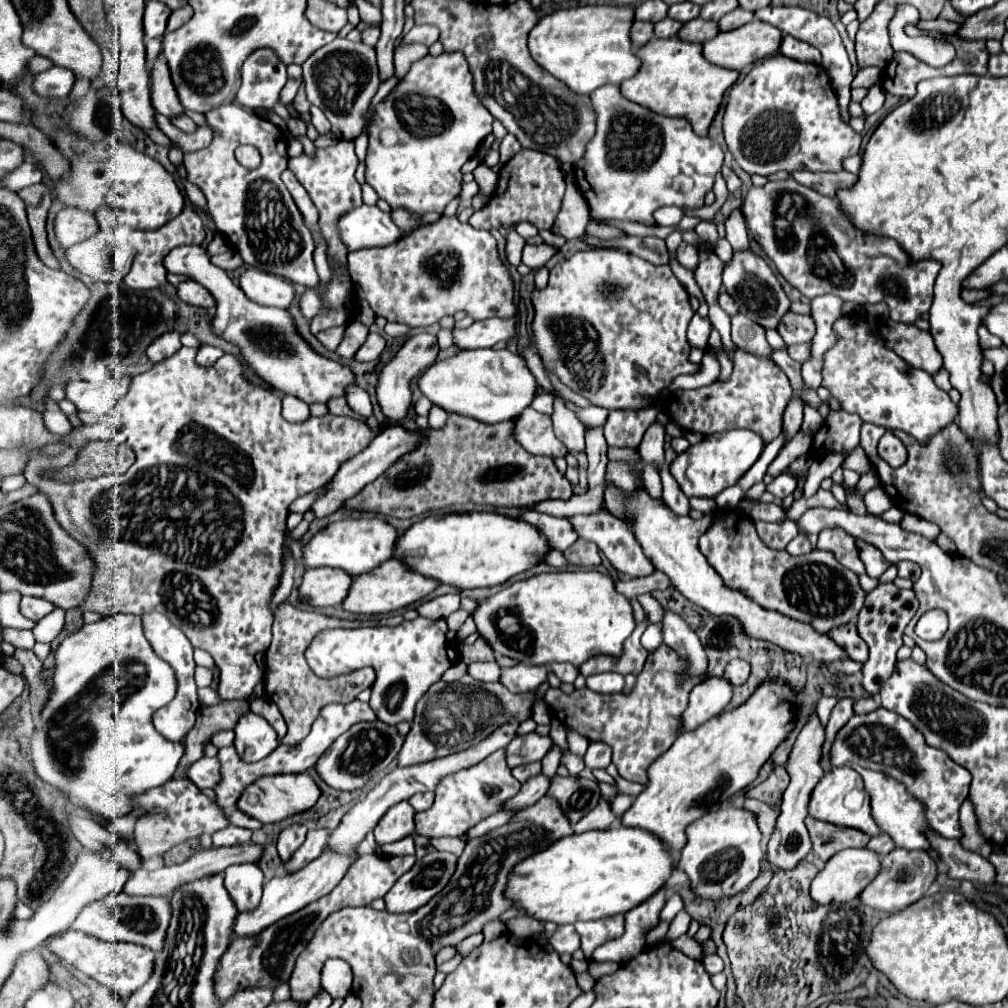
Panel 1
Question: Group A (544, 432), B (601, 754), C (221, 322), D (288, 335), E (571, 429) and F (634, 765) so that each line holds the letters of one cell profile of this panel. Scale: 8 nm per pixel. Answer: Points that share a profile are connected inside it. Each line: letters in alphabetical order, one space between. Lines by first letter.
A
B
C D
E
F

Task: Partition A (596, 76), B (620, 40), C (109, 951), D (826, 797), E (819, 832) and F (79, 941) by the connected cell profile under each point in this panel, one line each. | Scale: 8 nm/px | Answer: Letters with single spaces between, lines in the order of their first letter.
A B
C F
D
E

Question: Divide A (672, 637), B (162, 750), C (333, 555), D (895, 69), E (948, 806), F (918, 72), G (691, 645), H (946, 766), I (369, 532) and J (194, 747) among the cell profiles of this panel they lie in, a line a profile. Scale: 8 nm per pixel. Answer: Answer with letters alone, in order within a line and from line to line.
A G
B
C I
D F
E H
J

